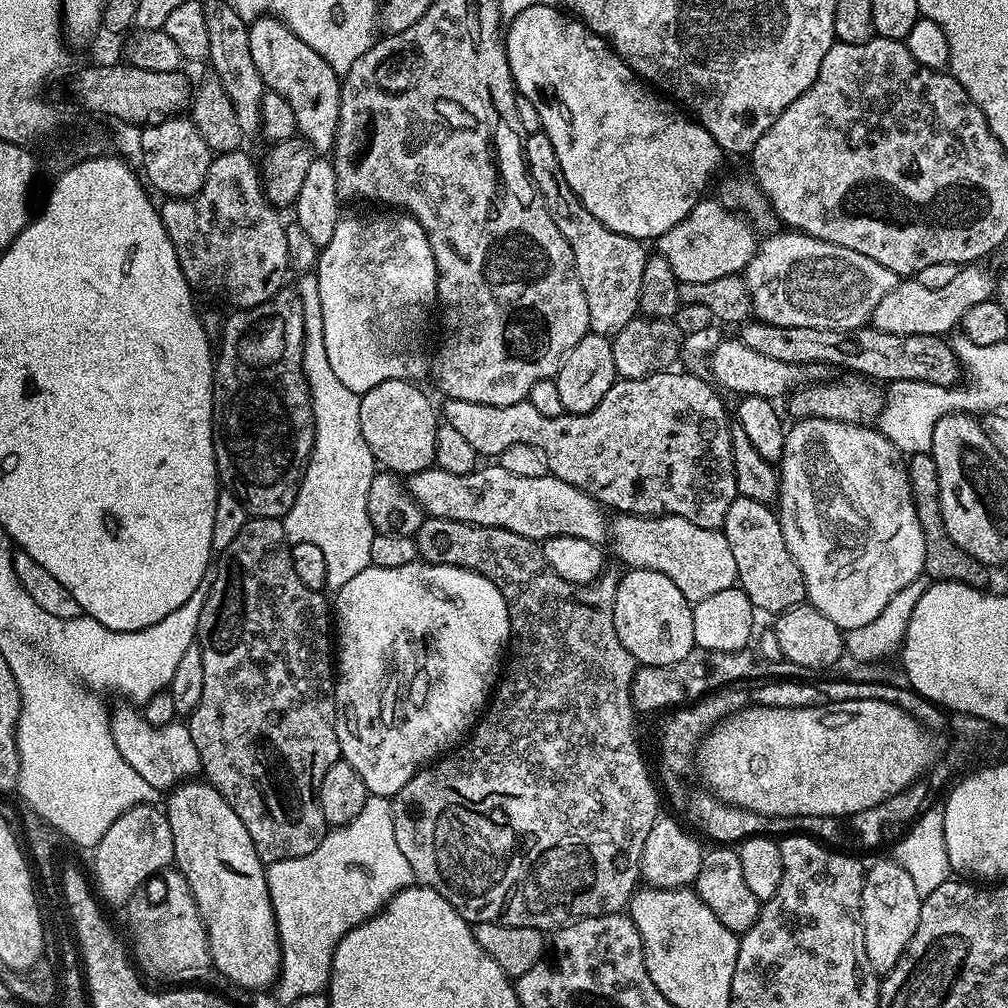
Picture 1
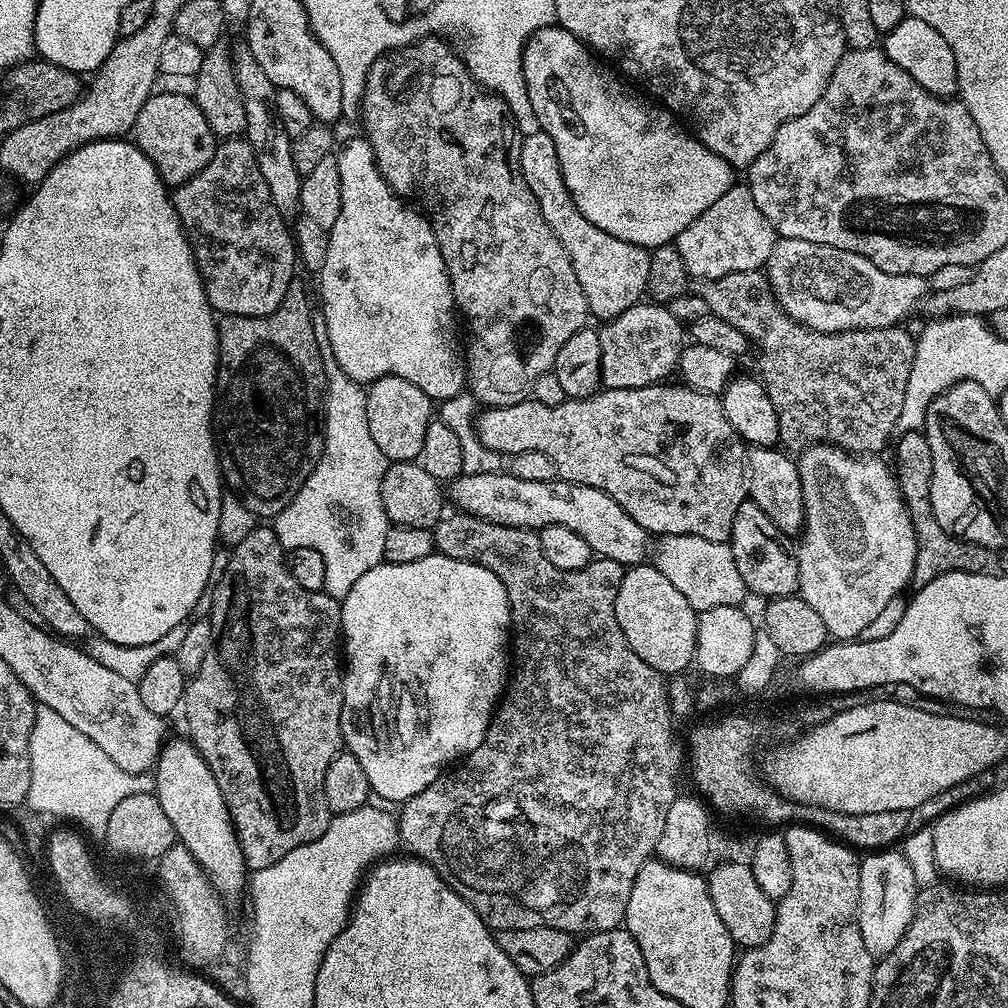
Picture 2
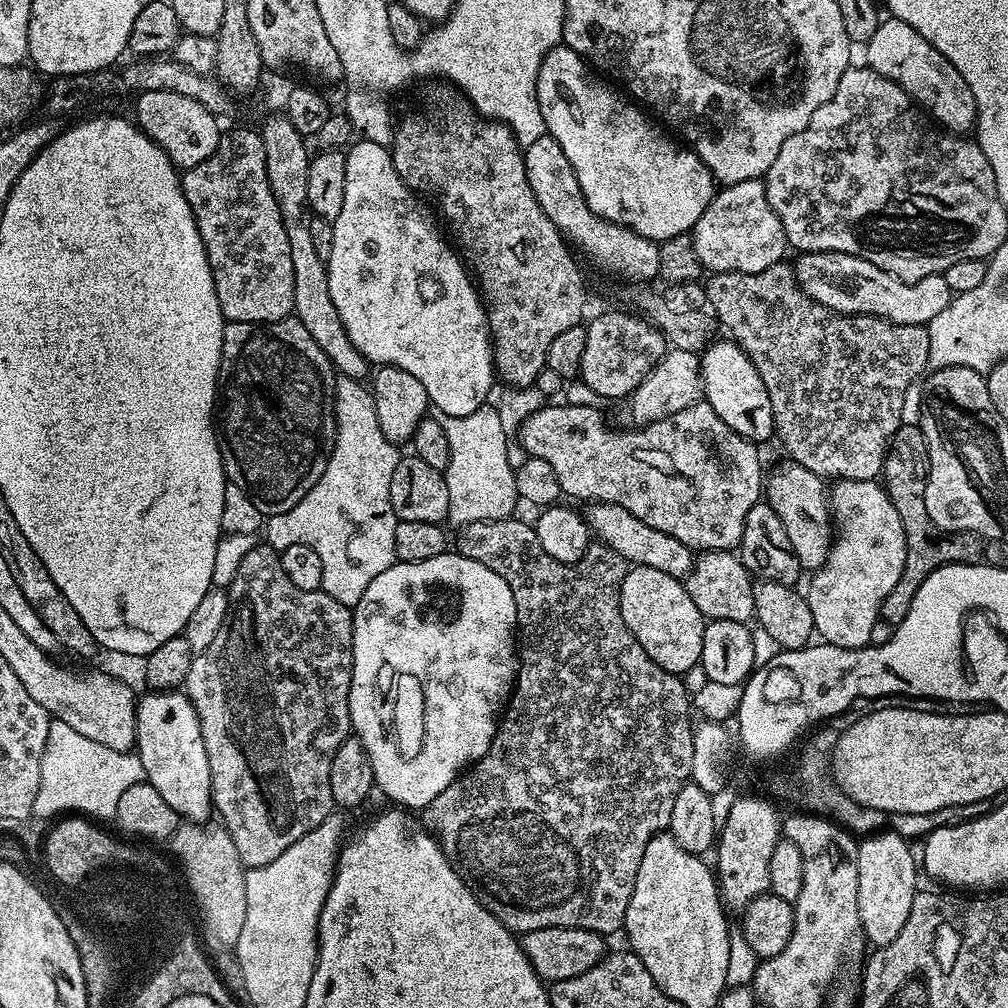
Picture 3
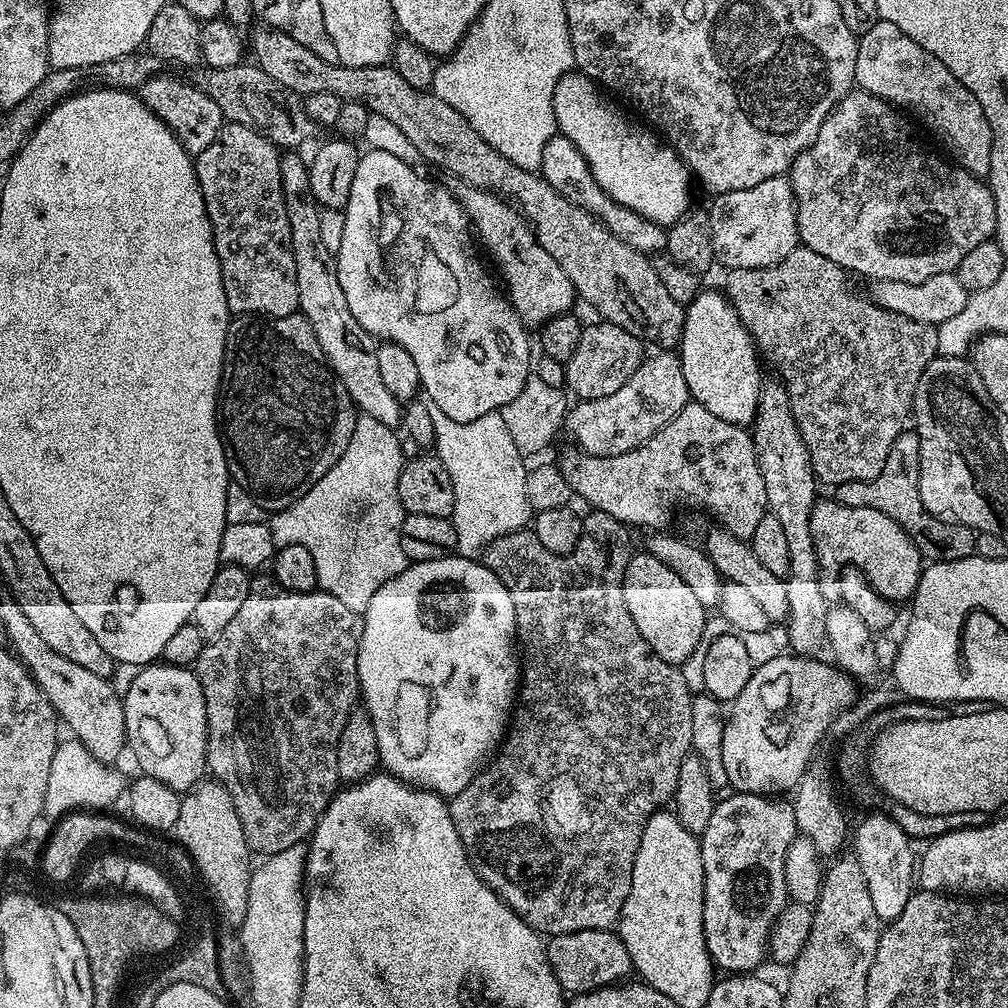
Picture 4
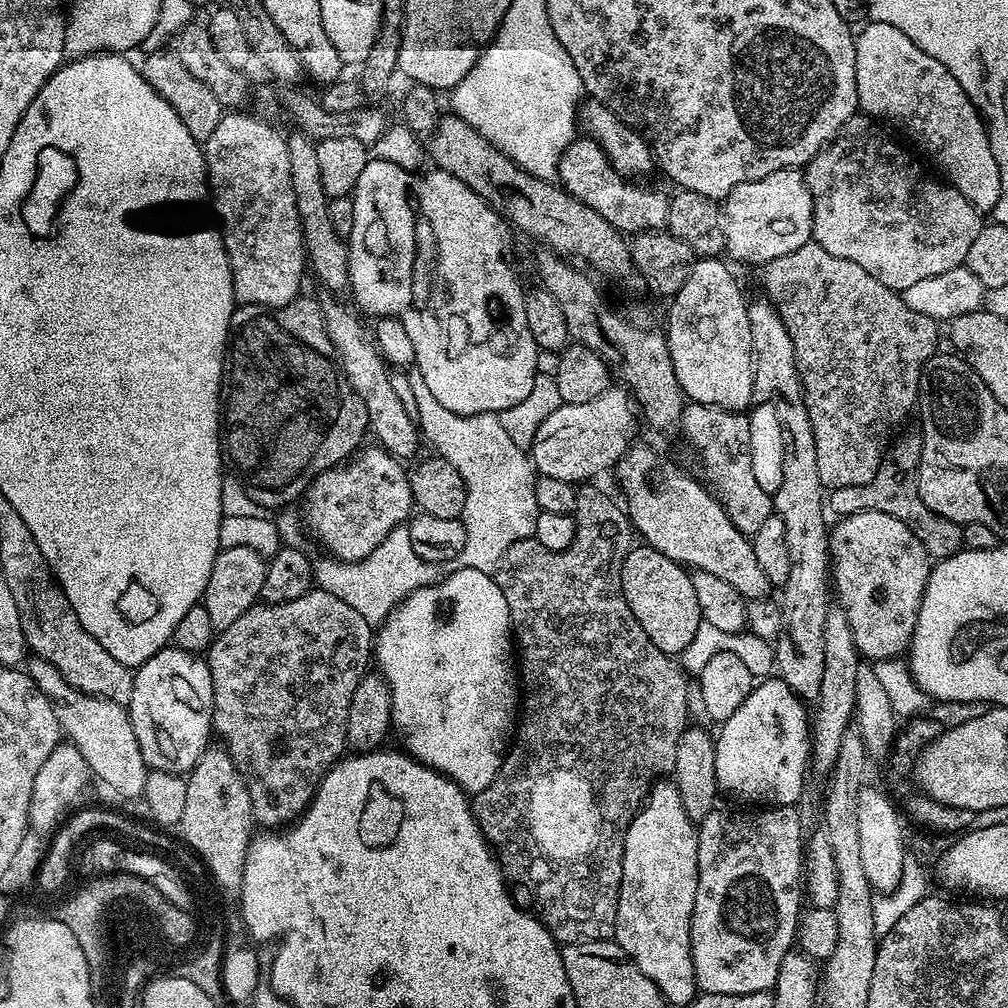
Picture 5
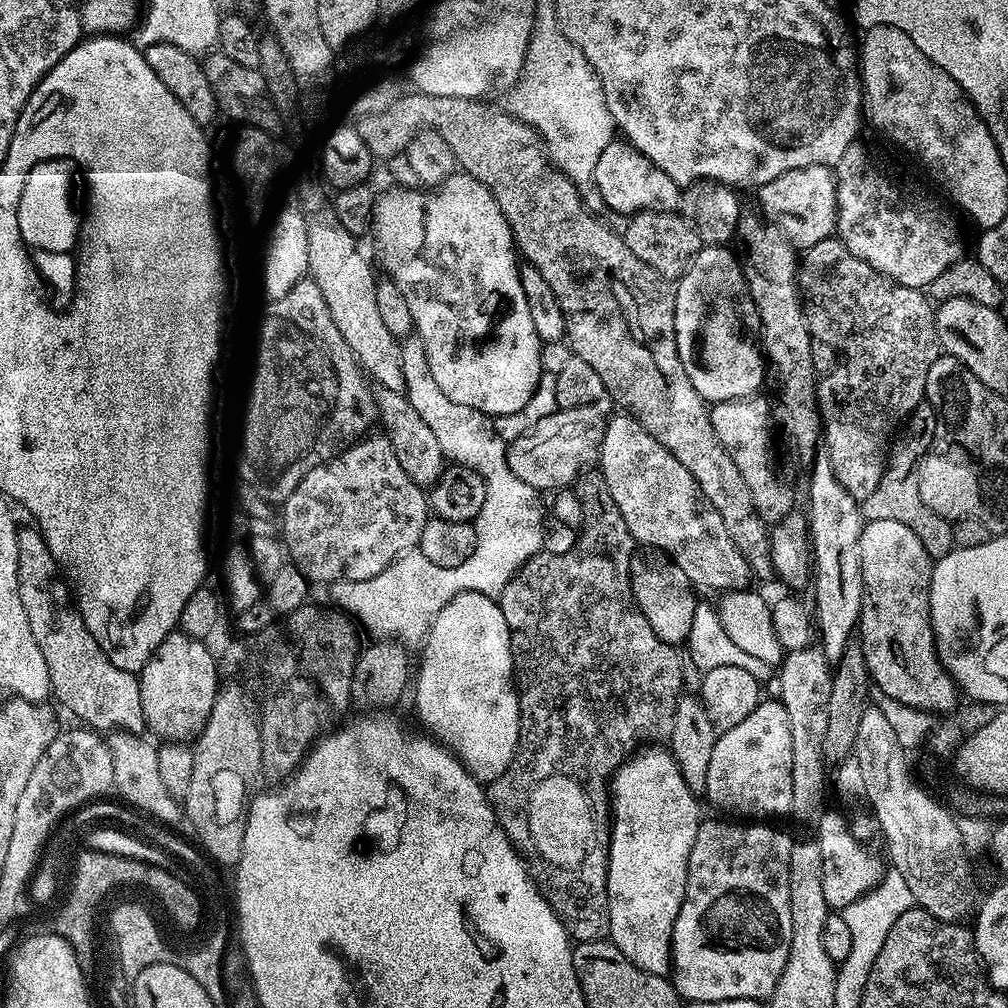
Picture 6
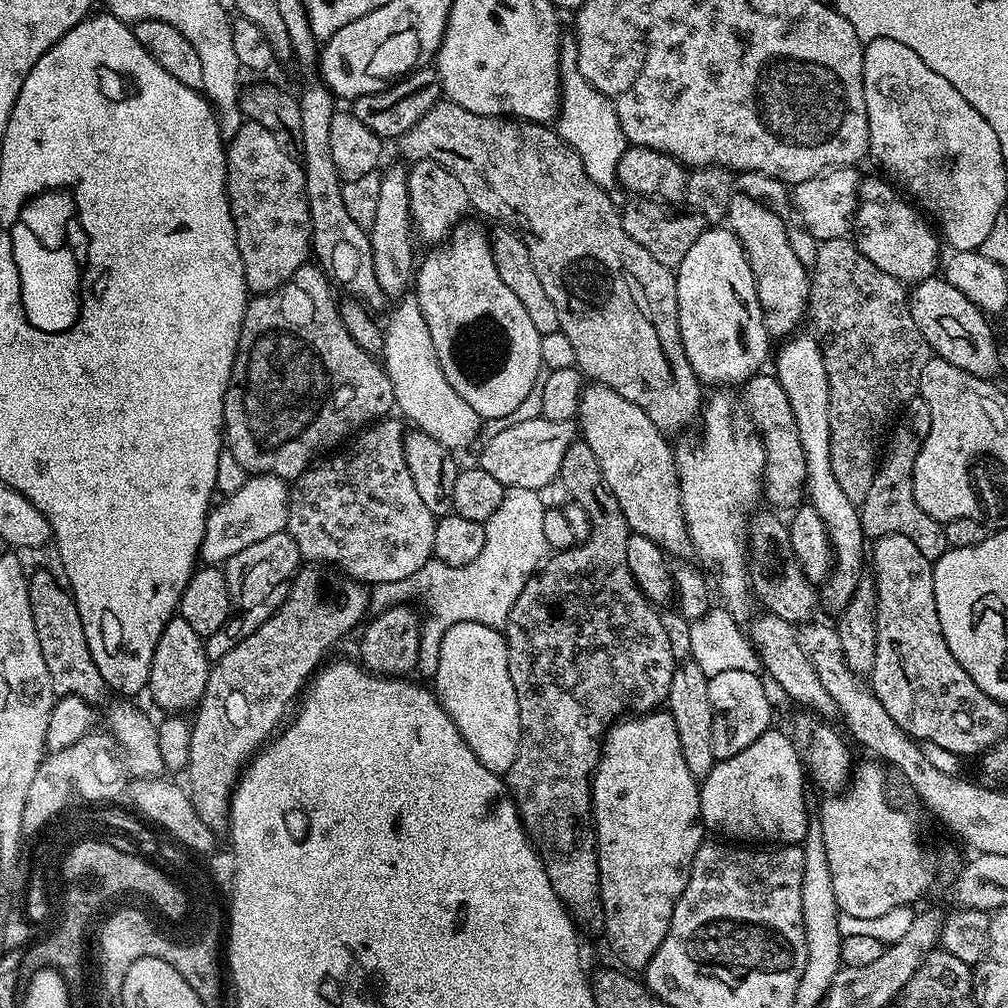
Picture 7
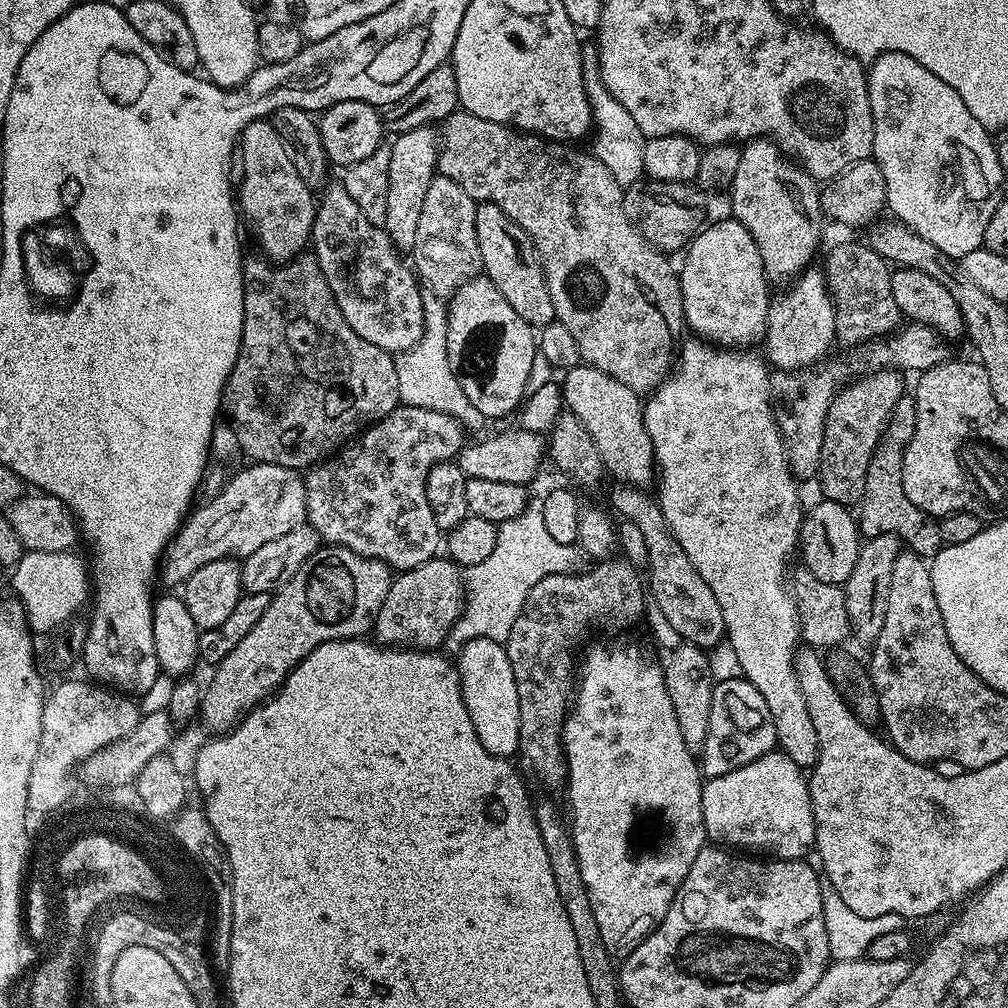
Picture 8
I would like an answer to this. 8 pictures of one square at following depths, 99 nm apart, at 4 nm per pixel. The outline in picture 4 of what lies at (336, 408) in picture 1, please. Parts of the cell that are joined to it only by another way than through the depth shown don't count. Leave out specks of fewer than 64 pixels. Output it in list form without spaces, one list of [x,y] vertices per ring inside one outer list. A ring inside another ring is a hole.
[[[357,415],[354,434],[350,434],[350,442],[346,450],[342,450],[342,458],[314,482],[314,486],[298,502],[286,506],[281,512],[271,513],[270,527],[273,542],[306,546],[310,554],[314,554],[314,570],[318,570],[316,579],[319,591],[328,592],[338,602],[350,606],[357,614],[363,614],[370,606],[370,598],[380,587],[393,580],[402,570],[408,567],[408,555],[402,550],[400,541],[401,506],[398,498],[398,478],[402,467],[400,460],[400,440],[397,429],[382,426],[378,418]]]

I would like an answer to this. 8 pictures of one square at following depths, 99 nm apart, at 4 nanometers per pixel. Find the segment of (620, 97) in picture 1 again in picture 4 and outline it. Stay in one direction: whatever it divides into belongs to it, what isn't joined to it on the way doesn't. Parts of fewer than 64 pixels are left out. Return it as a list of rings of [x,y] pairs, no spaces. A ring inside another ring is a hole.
[[[579,70],[567,72],[560,77],[560,81],[554,86],[552,101],[554,102],[554,118],[559,135],[570,138],[570,142],[574,142],[574,146],[590,166],[598,186],[602,186],[604,193],[614,202],[634,210],[642,218],[661,226],[675,224],[689,211],[688,199],[692,196],[694,180],[684,164],[684,159],[651,127],[645,126],[639,119],[636,119],[637,121],[631,120],[615,104],[617,101],[611,95],[605,94],[601,85],[597,84],[595,80],[591,80]]]

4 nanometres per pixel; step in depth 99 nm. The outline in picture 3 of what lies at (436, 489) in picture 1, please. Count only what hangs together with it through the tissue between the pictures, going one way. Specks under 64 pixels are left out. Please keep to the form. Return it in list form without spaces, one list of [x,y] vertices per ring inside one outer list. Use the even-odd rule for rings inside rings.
[[[589,503],[587,508],[586,519],[593,537],[610,546],[610,550],[618,550],[629,565],[650,566],[650,570],[662,570],[662,574],[670,574],[678,581],[692,575],[694,553],[691,548],[682,546],[678,538],[670,538],[670,534],[662,534],[662,530],[654,530],[654,526],[646,526],[646,522],[634,518],[630,510],[622,510],[622,506]]]

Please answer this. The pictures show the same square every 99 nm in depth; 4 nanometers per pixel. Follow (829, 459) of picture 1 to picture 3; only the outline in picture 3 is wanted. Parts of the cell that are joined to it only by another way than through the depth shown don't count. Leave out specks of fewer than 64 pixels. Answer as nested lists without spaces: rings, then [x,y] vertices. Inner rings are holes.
[[[838,480],[830,488],[830,507],[835,524],[832,548],[828,551],[828,561],[811,573],[812,581],[806,587],[810,614],[814,614],[815,635],[823,643],[839,648],[866,648],[871,638],[870,630],[880,620],[882,598],[898,586],[906,562],[906,534],[894,502],[890,502],[888,492],[876,480]]]

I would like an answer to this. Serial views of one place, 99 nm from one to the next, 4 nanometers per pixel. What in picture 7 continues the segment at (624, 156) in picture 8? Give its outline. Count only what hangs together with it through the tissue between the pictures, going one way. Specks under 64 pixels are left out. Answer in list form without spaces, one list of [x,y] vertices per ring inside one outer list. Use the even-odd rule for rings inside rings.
[[[571,43],[560,45],[560,83],[562,85],[562,111],[558,116],[558,131],[569,148],[573,148],[582,158],[586,174],[599,188],[612,190],[617,187],[616,172],[620,169],[620,159],[624,154],[626,141],[618,114],[610,100],[607,100],[578,70],[576,49]]]

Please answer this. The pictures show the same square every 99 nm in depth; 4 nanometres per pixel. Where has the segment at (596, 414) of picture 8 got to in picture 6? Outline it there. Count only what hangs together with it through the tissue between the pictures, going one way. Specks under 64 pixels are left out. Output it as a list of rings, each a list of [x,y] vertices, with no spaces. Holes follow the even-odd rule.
[[[609,415],[600,442],[598,471],[637,545],[657,548],[672,557],[697,589],[744,590],[749,587],[748,580],[753,579],[750,566],[738,546],[734,546],[734,538],[730,538],[726,526],[722,526],[718,510],[710,506],[690,470],[634,417]]]

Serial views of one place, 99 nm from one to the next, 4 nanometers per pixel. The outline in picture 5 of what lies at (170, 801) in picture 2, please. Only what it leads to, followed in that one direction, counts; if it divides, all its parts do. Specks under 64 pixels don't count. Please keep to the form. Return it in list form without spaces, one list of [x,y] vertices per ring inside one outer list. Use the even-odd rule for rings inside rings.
[[[171,646],[154,654],[139,668],[132,677],[132,697],[126,706],[130,722],[133,724],[134,735],[142,758],[149,769],[158,772],[175,772],[187,774],[200,760],[204,749],[209,747],[208,735],[213,735],[212,727],[212,679],[207,659],[199,655],[184,652]]]

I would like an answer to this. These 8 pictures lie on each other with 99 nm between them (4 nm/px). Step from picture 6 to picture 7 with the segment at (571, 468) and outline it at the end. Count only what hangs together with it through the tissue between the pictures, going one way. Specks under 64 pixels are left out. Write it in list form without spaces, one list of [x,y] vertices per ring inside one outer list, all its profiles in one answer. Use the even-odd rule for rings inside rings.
[[[543,418],[521,422],[505,430],[494,438],[483,441],[484,449],[480,452],[478,466],[486,470],[486,474],[498,478],[505,489],[535,488],[544,490],[551,480],[555,481],[560,474],[562,457],[566,450],[577,439],[578,428],[573,421],[550,421]]]

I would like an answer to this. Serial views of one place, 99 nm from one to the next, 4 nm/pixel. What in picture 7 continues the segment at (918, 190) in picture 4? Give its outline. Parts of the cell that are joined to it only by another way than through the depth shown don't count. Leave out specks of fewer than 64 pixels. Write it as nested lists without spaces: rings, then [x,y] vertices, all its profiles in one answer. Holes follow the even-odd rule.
[[[861,179],[860,202],[856,206],[854,221],[854,243],[863,256],[878,266],[878,270],[890,274],[905,286],[911,286],[919,280],[937,275],[942,264],[942,240],[937,229],[922,215],[921,209],[885,180]]]

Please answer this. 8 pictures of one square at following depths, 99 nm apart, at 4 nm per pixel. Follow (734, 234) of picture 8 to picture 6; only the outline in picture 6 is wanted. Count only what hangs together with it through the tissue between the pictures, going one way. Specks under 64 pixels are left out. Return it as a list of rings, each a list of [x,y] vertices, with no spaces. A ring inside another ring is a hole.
[[[728,246],[701,247],[674,288],[674,334],[678,358],[682,362],[682,370],[686,370],[686,378],[690,378],[690,386],[698,390],[703,400],[712,404],[757,395],[760,387],[766,384],[766,361],[754,331],[756,307],[748,293],[737,253],[730,249]]]

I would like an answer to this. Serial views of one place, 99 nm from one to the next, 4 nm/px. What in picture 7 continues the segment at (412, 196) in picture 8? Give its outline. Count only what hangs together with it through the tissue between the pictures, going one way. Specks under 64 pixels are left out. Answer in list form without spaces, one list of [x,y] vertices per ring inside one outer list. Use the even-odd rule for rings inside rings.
[[[403,163],[400,164],[394,165],[393,168],[383,169],[378,190],[378,210],[374,213],[374,226],[370,229],[374,274],[378,278],[378,284],[382,286],[385,297],[388,298],[392,296],[400,298],[414,284],[414,260],[412,264],[414,225],[408,189],[409,169]]]

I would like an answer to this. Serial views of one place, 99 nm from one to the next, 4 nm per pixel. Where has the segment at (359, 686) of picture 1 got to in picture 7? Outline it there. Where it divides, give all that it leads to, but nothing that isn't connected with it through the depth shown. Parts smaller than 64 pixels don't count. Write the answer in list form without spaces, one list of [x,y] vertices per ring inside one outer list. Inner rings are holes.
[[[463,620],[450,626],[442,638],[434,691],[478,762],[491,772],[508,773],[520,745],[521,716],[517,692],[510,679],[505,633],[477,620]]]

